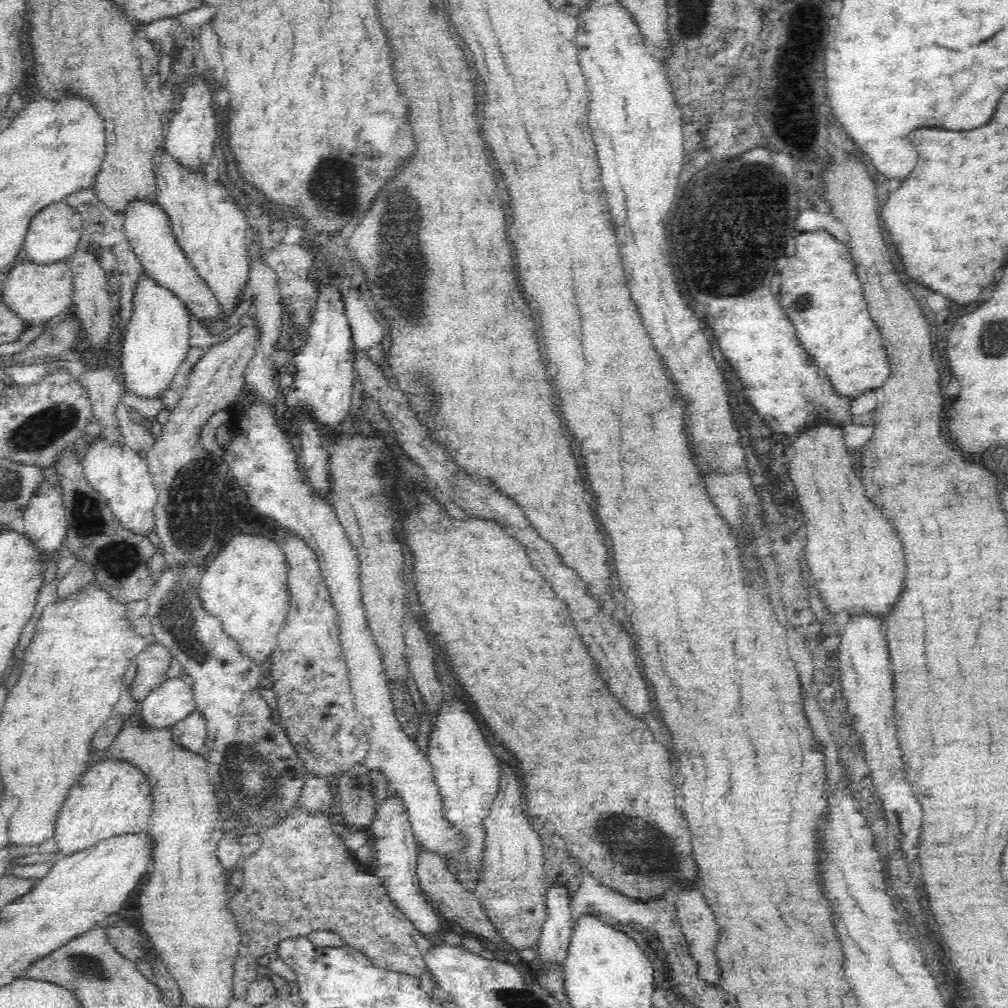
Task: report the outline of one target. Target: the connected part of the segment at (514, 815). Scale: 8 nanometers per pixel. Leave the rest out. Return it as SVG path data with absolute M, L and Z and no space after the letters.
M498 758L498 766L498 792L489 813L482 819L482 874L473 893L498 933L514 945L514 950L520 951L539 943L541 928L546 918L547 885L543 864L547 857L544 854L548 852L543 846L544 834L538 834L533 830L528 822L528 815L524 813L526 806L522 801L523 793L520 791L518 774L504 758Z

